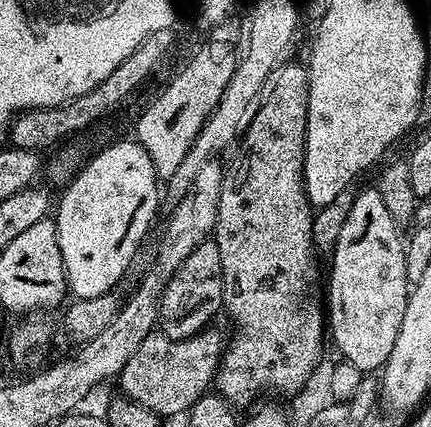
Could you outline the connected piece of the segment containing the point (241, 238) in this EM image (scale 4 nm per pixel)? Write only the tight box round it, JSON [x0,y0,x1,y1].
[213,61,325,408]

